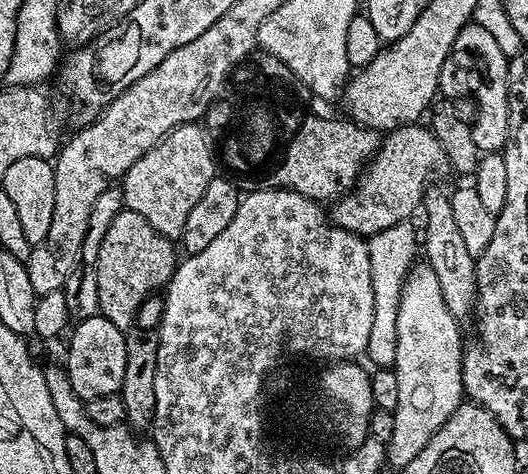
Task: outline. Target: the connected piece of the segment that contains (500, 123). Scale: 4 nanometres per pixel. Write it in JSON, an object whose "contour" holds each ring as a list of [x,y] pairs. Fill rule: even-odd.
{"contour":[[[469,23],[463,27],[461,34],[453,42],[439,74],[439,92],[447,98],[460,98],[459,96],[472,96],[479,103],[475,112],[475,120],[471,124],[473,142],[477,142],[480,153],[502,152],[507,144],[507,127],[509,126],[509,106],[507,105],[507,62],[509,57],[501,54],[501,46],[489,35],[485,26]]]}

